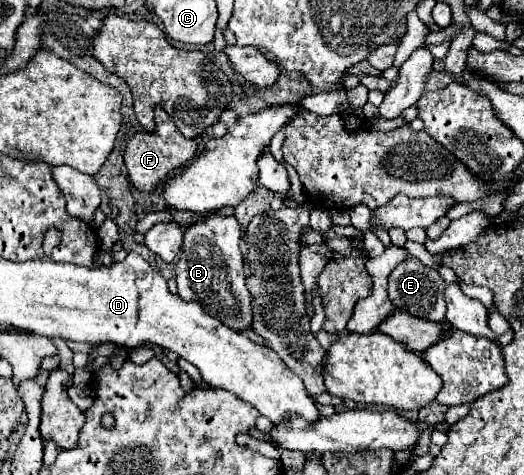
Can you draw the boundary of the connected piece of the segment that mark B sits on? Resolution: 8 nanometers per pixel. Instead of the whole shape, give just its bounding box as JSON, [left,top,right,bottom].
[176,214,252,330]

